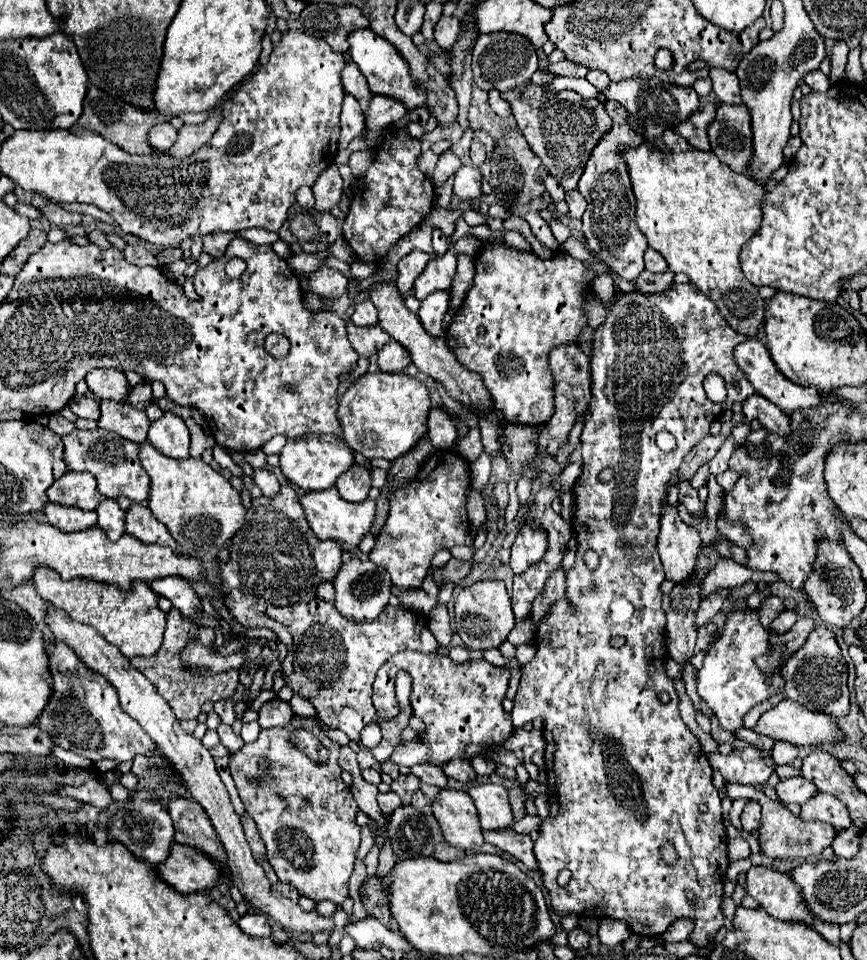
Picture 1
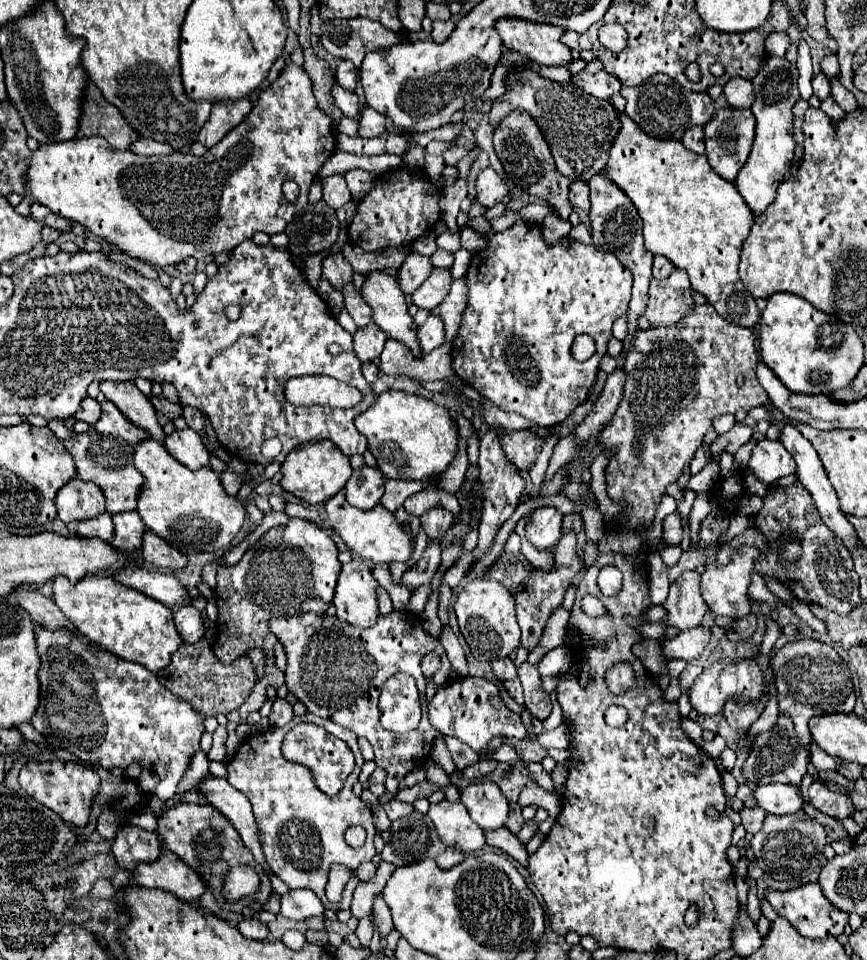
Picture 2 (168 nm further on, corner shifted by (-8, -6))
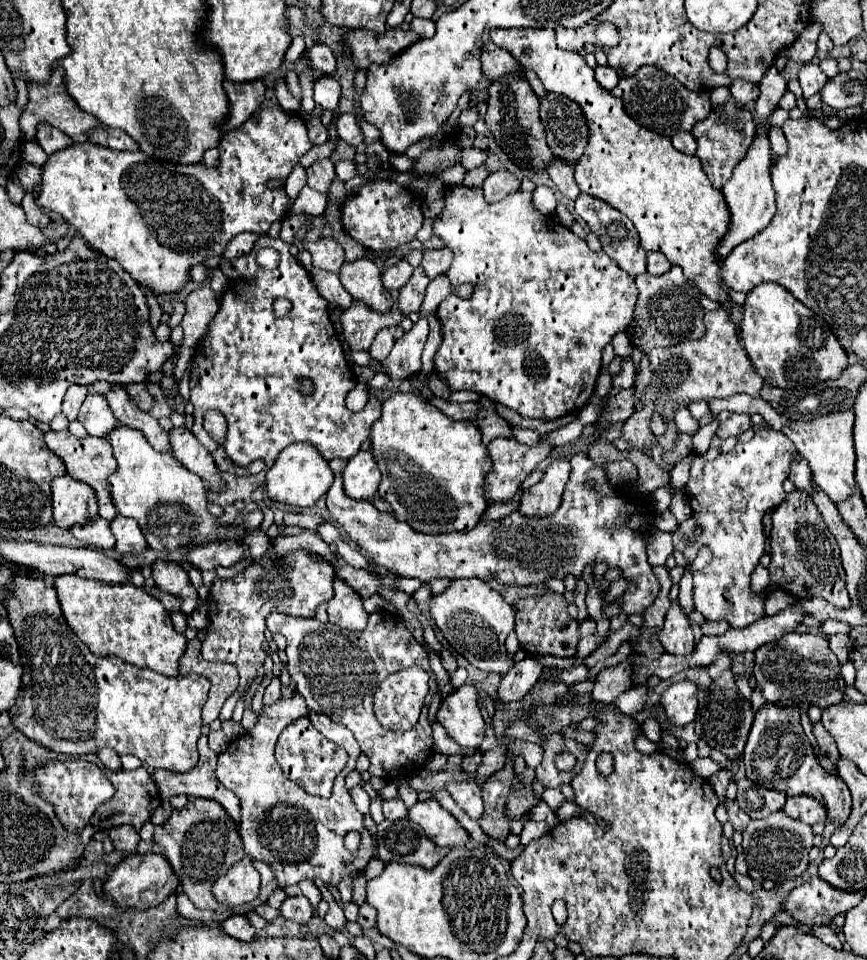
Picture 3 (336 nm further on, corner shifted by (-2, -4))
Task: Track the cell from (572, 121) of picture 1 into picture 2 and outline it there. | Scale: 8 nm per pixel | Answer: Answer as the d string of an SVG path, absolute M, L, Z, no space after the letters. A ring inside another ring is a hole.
M531 68L511 70L511 74L505 78L505 86L507 86L507 92L499 102L493 102L489 110L491 126L497 126L497 122L505 118L509 112L523 110L531 114L531 118L541 128L553 152L555 164L563 176L567 176L569 180L587 182L591 176L603 170L603 164L609 158L609 148L619 132L617 110L607 100L599 100L591 94L585 94L573 84L559 84L547 78L541 78Z

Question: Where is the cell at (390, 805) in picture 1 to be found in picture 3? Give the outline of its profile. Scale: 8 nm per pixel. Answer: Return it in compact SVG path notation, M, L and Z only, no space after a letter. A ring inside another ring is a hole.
M395 798L395 800L385 800L383 802L383 816L387 820L401 820L407 816L407 806L401 798Z

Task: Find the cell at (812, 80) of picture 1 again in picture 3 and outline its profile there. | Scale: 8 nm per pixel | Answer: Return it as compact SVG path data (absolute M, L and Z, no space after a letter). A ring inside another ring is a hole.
M809 62L809 64L803 64L801 70L799 70L799 84L801 84L801 90L803 90L803 96L809 98L813 94L817 94L827 82L827 76L819 70L817 64Z

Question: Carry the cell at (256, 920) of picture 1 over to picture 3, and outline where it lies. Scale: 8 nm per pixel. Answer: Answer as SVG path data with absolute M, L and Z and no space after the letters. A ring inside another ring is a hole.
M229 916L223 924L221 924L223 932L227 932L229 936L241 940L241 942L251 942L255 938L255 928L253 924L247 920L247 916Z

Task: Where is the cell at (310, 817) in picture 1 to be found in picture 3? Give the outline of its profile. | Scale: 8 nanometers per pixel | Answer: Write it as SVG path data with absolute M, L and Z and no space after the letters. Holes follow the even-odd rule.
M297 694L289 700L279 700L277 704L265 706L255 728L241 734L237 740L231 740L227 750L219 754L217 780L241 798L239 834L245 844L245 856L247 860L255 858L267 862L275 872L281 888L287 884L297 884L301 880L317 878L321 878L325 884L337 886L345 876L369 864L373 854L371 834L363 826L363 814L355 808L351 794L345 788L345 776L355 768L359 754L359 744L345 726L333 722L325 714L311 712L305 700L301 700ZM301 716L309 717L323 736L343 746L349 754L343 772L335 778L333 794L325 800L307 794L301 786L291 782L273 756L275 742L283 728ZM349 830L357 830L361 834L361 846L357 852L349 852L343 844L343 836Z

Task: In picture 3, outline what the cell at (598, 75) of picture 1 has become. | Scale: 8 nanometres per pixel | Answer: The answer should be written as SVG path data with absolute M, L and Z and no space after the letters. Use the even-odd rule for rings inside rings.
M597 66L595 68L595 80L599 82L599 86L603 88L603 90L613 90L615 86L617 86L617 82L619 82L619 76L617 76L617 72L613 72L613 68L609 68L609 66Z

